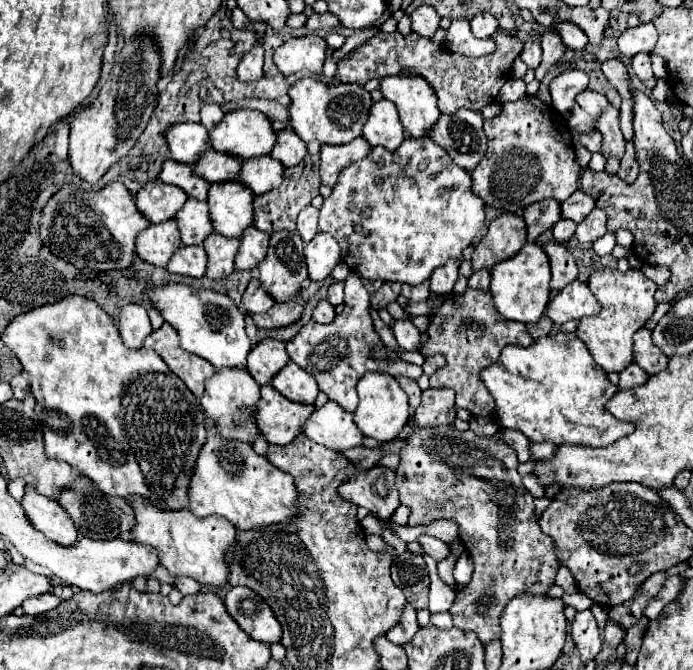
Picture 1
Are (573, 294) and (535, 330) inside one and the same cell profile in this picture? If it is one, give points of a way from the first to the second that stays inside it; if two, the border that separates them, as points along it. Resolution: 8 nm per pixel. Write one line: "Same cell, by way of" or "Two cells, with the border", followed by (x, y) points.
Two cells, with the border (544, 315), (548, 316), (554, 322), (554, 325)

